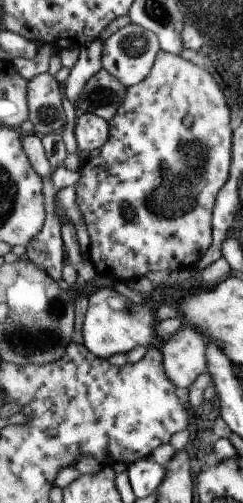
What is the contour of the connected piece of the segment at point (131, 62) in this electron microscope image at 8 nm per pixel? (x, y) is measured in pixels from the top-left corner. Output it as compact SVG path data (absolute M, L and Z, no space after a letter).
M129 22L127 26L119 28L102 41L98 66L106 70L110 76L119 80L120 84L127 88L146 78L159 49L156 35L153 32Z

